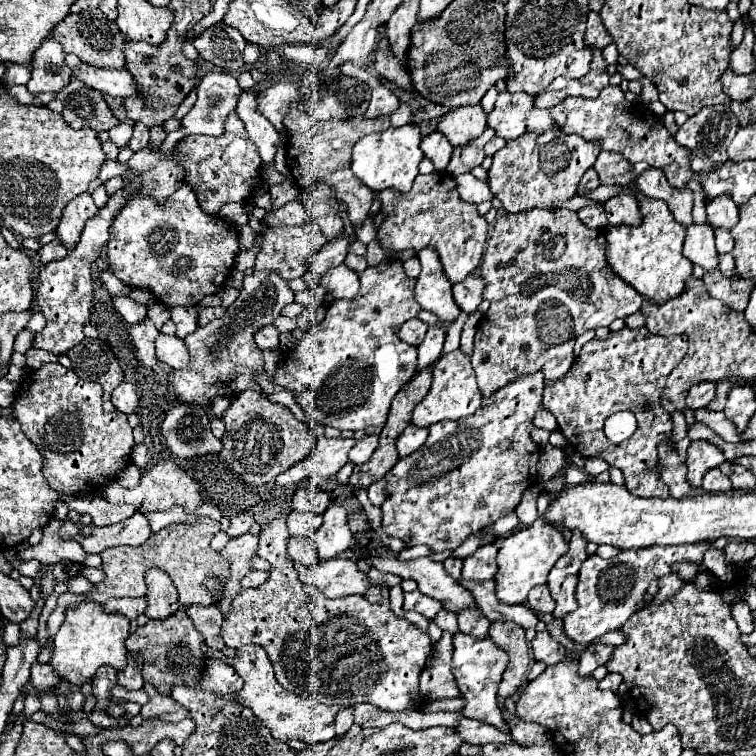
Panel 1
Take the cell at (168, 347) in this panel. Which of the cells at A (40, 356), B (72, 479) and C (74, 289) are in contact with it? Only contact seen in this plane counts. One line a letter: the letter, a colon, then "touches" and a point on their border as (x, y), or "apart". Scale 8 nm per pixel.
A: apart
B: apart
C: apart

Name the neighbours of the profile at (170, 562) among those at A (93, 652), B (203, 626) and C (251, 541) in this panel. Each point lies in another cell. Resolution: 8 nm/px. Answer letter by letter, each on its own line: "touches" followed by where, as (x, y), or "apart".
A: touches (57, 631)
B: touches (201, 605)
C: touches (229, 565)

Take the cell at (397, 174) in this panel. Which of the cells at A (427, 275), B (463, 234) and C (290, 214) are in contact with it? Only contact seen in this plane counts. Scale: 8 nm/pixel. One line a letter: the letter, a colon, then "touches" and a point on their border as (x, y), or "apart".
A: apart
B: touches (400, 191)
C: apart

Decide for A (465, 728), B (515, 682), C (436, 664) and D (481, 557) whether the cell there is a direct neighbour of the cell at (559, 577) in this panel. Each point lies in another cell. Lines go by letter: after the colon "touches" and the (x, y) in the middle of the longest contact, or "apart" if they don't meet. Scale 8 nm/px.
A: apart
B: apart
C: apart
D: apart

